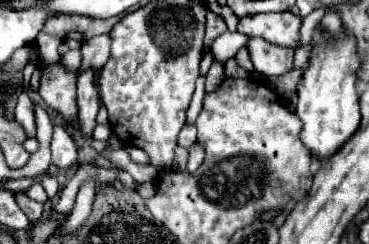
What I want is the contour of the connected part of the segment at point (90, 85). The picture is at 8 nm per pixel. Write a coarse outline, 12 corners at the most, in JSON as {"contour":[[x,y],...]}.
{"contour":[[98,69],[78,77],[78,125],[88,137],[96,127],[100,107],[94,85]]}

